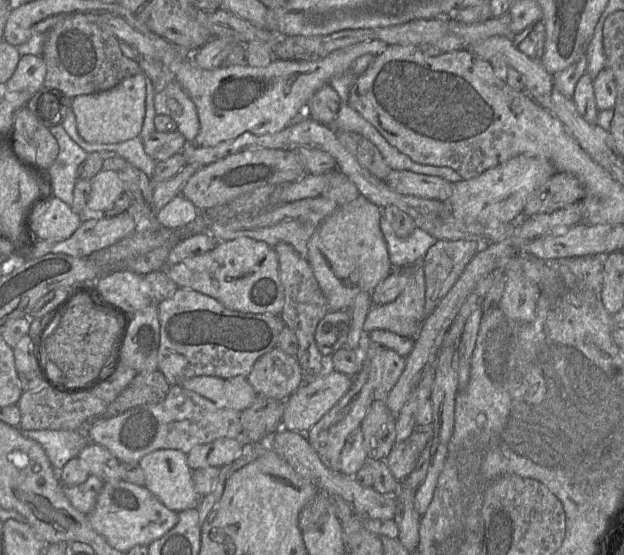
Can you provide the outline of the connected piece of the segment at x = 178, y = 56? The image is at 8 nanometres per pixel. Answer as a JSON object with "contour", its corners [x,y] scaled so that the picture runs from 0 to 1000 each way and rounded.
{"contour":[[[248,68],[248,83],[255,97],[256,112],[282,141],[292,159],[311,184],[321,234],[313,250],[303,259],[322,265],[346,263],[356,256],[370,254],[391,240],[434,241],[455,234],[473,218],[497,213],[492,196],[495,180],[521,151],[538,137],[558,130],[564,115],[577,103],[591,97],[598,103],[614,95],[620,79],[611,72],[590,72],[577,79],[538,90],[519,105],[506,108],[447,108],[438,106],[426,121],[405,123],[396,117],[357,119],[348,124],[327,126],[314,117],[308,101],[298,101],[298,90],[280,85],[263,68]]]}

